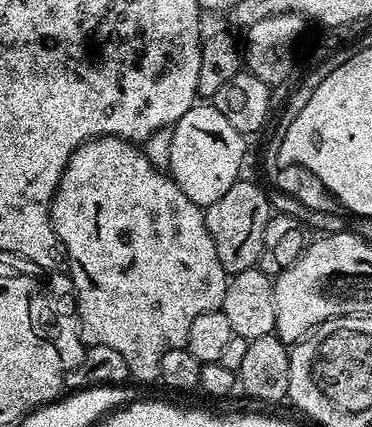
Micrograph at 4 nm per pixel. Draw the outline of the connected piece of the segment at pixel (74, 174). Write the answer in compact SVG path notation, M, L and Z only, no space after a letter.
M92 137L83 142L81 147L73 151L69 163L59 180L55 197L51 201L51 222L53 231L59 237L63 252L68 262L72 261L69 276L75 286L77 298L77 312L79 314L79 337L84 346L100 345L113 347L113 351L121 351L121 356L129 367L131 377L139 381L159 381L159 360L165 351L173 351L186 346L189 327L197 315L205 315L205 311L220 311L225 299L229 274L221 267L221 259L217 259L217 247L213 247L213 235L209 235L209 227L205 227L204 210L185 191L181 191L179 184L164 170L153 167L144 155L142 148L136 142L127 141L124 137Z

